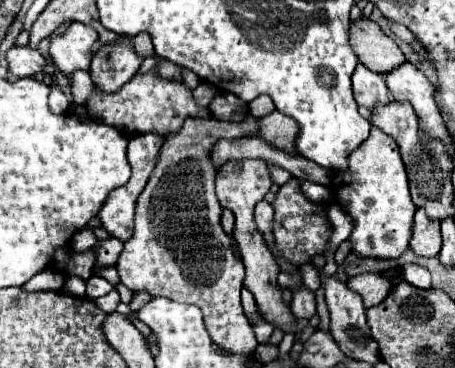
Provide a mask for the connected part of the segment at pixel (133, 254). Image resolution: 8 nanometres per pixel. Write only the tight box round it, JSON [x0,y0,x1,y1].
[118,116,258,352]

